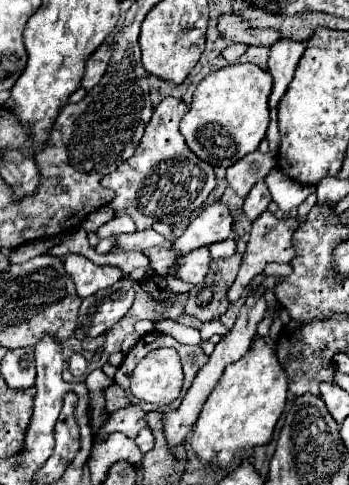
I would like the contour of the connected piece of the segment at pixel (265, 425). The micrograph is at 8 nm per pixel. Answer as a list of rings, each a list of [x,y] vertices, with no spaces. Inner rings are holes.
[[[254,338],[250,350],[238,362],[226,366],[212,394],[204,402],[190,440],[190,446],[198,458],[202,462],[210,462],[214,468],[226,468],[236,452],[264,446],[284,412],[288,382],[290,380],[280,366],[276,352],[264,338]]]

